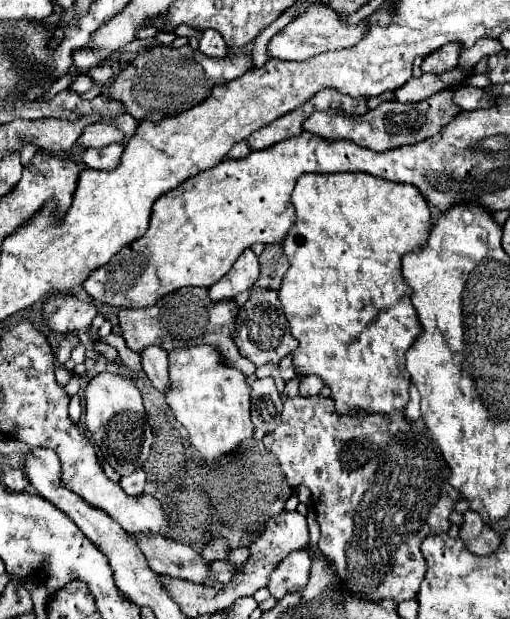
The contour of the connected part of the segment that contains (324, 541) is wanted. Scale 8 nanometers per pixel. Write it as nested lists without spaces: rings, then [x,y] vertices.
[[[293,397],[293,399],[283,399],[283,415],[281,415],[281,423],[277,425],[277,429],[269,435],[263,437],[263,445],[267,447],[267,451],[271,451],[285,477],[287,477],[287,483],[289,487],[307,487],[311,491],[311,499],[313,499],[313,505],[315,505],[315,513],[317,513],[317,507],[319,507],[319,515],[317,515],[317,521],[321,525],[321,539],[319,539],[319,549],[327,555],[327,559],[335,565],[335,571],[337,575],[347,583],[349,591],[355,593],[357,597],[361,599],[371,599],[371,601],[381,601],[381,599],[393,599],[393,601],[405,601],[405,599],[413,599],[419,591],[419,585],[423,583],[423,577],[425,577],[425,571],[427,571],[427,563],[423,559],[423,553],[421,553],[421,541],[431,535],[431,533],[447,533],[449,531],[449,515],[455,507],[455,501],[461,499],[461,493],[457,489],[451,487],[449,483],[449,467],[441,455],[441,449],[439,445],[431,439],[429,431],[425,429],[417,429],[415,425],[407,423],[405,421],[405,415],[403,413],[395,413],[389,417],[385,415],[369,415],[369,413],[361,413],[357,419],[353,417],[339,417],[335,413],[335,407],[333,407],[333,399],[331,397]]]

